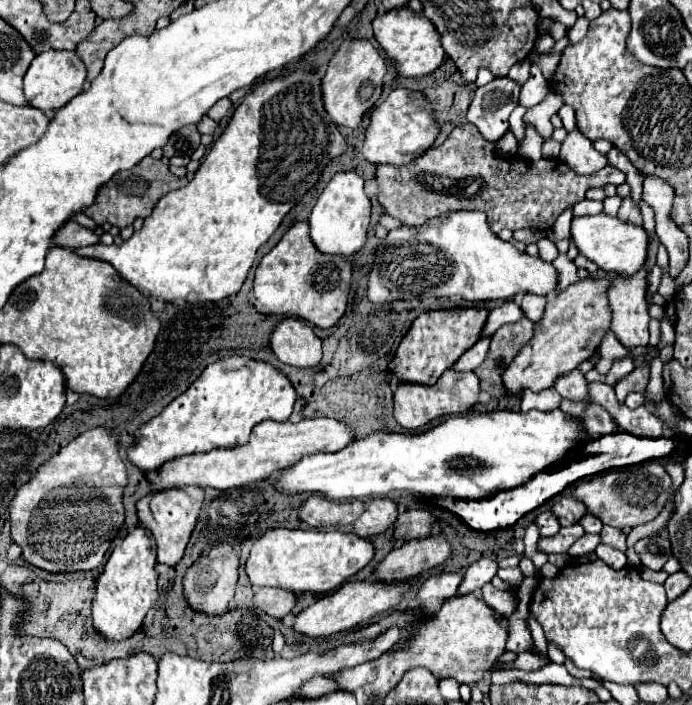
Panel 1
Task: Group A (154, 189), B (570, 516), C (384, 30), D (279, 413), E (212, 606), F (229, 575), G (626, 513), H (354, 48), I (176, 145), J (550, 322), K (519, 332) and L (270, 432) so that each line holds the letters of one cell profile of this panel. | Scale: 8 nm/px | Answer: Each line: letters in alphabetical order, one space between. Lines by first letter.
A
B
C
D
E F
G
H
I
J
K
L

